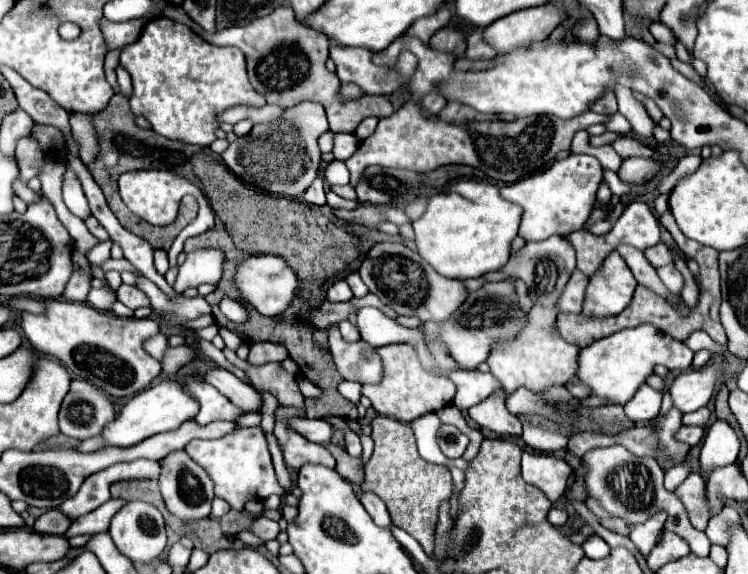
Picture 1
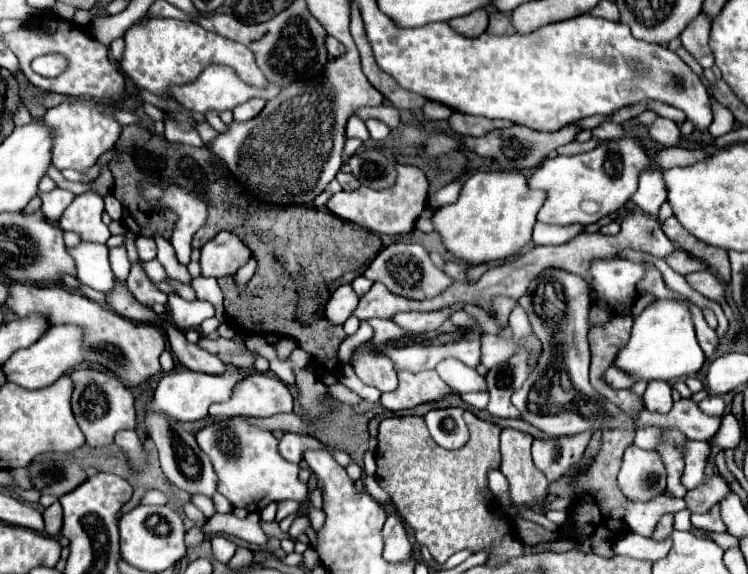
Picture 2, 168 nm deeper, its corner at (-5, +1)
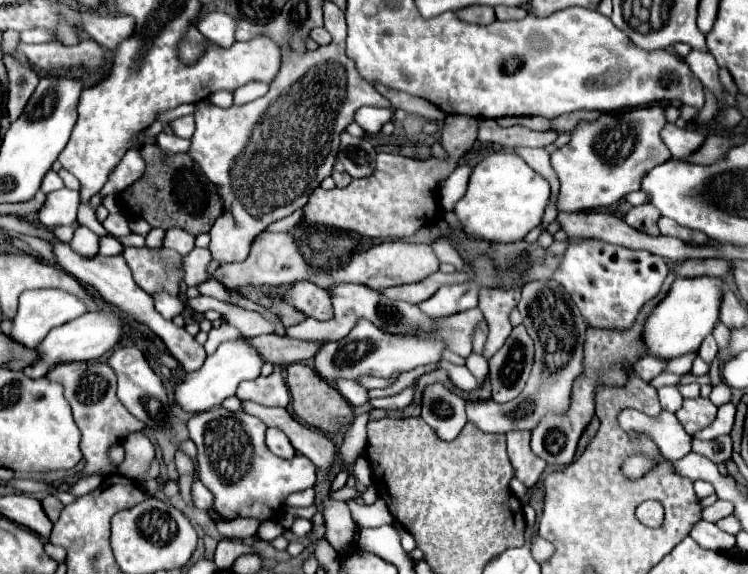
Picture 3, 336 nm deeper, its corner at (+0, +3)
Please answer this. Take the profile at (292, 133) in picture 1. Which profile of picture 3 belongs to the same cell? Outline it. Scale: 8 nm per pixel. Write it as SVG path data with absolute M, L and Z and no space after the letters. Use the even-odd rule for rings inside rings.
M324 2L326 12L326 30L332 36L332 42L326 48L316 48L316 52L282 52L282 66L270 90L264 98L252 100L248 104L230 108L218 108L210 100L196 104L196 130L192 136L190 156L206 178L216 184L218 194L224 202L224 214L214 222L210 230L210 252L218 262L242 262L248 258L250 244L256 234L266 230L272 222L290 216L294 210L302 208L308 202L308 196L320 182L332 174L336 162L336 152L340 144L342 130L354 122L354 112L362 106L390 108L390 102L376 92L362 76L356 72L354 62L346 56L346 20L344 12L332 4Z

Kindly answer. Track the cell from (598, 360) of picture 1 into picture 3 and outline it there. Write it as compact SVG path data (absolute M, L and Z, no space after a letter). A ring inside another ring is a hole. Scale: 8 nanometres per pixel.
M700 276L700 278L676 278L668 296L654 308L652 316L646 320L644 344L650 356L672 360L686 352L698 350L702 340L712 334L716 322L720 320L720 304L724 294L724 280Z

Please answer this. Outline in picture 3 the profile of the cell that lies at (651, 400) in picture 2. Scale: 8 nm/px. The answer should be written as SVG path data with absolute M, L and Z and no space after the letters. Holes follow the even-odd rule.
M666 386L666 388L660 388L658 390L658 398L660 398L660 404L662 404L662 410L666 412L678 412L684 398L682 394L678 392L676 386Z

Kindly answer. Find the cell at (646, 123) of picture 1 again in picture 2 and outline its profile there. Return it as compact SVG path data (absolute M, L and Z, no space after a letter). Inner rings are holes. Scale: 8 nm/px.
M655 118L649 126L649 136L663 146L675 146L679 142L679 128L673 120Z

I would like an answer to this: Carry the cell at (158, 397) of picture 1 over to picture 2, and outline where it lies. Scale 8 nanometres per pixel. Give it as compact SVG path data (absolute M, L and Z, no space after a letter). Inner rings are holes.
M227 366L227 368L229 370L223 376L209 376L201 372L191 372L191 370L179 370L163 376L153 392L153 398L145 404L145 414L159 412L161 416L173 418L177 422L195 422L195 420L207 418L207 408L213 402L227 400L231 396L231 388L247 376L243 368L237 368L237 366Z

